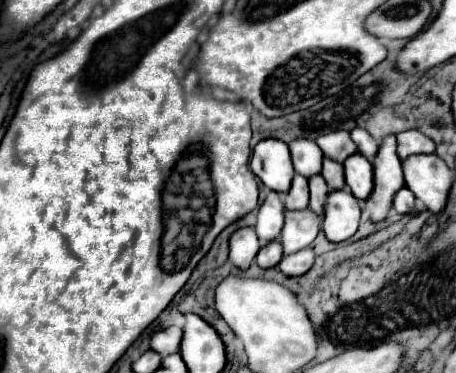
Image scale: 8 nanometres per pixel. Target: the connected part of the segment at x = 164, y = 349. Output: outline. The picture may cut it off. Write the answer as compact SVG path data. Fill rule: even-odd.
M167 327L163 331L157 331L153 337L151 337L151 349L157 351L159 355L171 355L171 353L177 353L179 349L179 339L181 339L183 331L181 327Z

